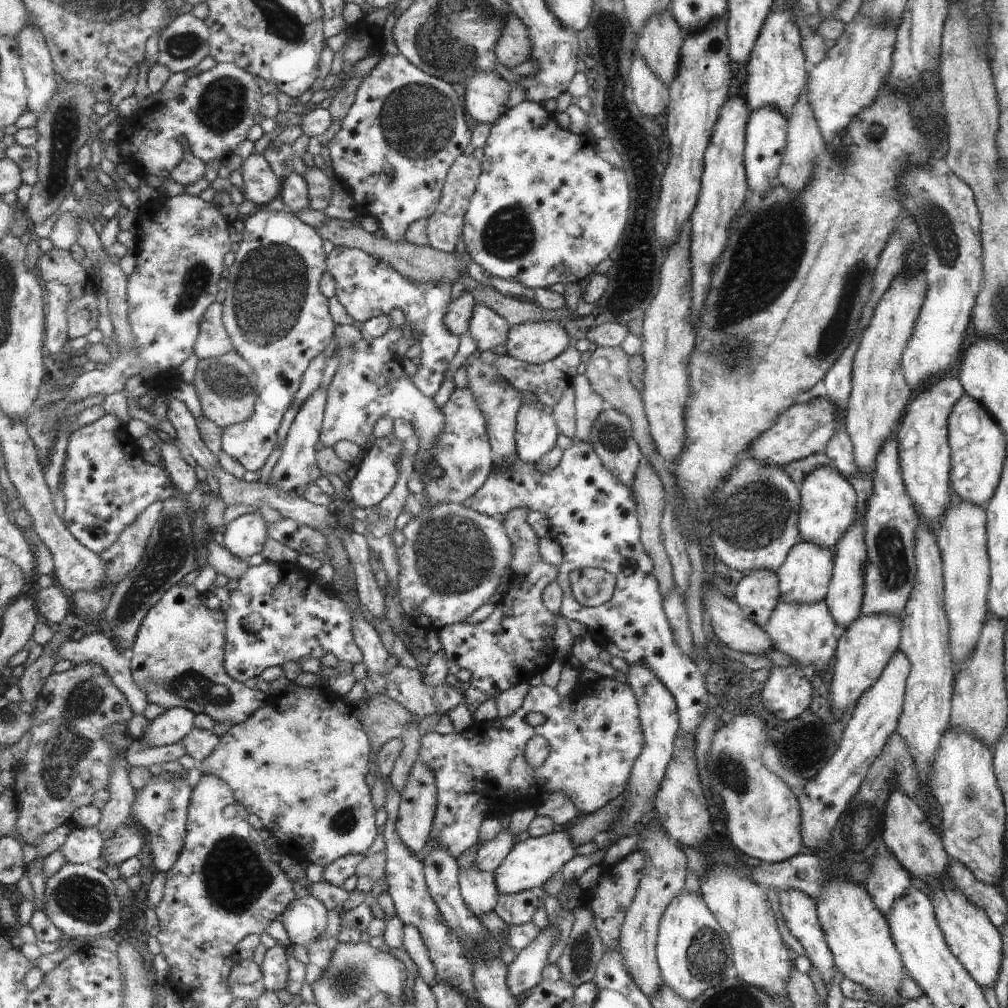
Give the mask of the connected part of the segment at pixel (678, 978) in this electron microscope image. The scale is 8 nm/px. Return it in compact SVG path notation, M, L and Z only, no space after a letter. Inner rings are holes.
M689 890L676 896L662 919L658 943L658 960L666 984L674 988L682 1000L696 1002L711 986L720 982L722 976L736 974L732 955L729 933L713 915L705 898Z

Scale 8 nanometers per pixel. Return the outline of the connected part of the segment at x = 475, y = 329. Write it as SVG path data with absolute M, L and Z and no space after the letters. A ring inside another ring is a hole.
M479 303L474 308L471 334L482 352L500 348L502 344L507 345L512 327L506 317L500 316L498 312L484 303Z

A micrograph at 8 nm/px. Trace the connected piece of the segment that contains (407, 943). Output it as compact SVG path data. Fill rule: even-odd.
M404 924L403 931L403 946L406 948L410 958L416 964L419 972L424 974L426 982L434 987L437 982L437 971L431 957L429 956L429 949L423 940L420 930L413 924Z

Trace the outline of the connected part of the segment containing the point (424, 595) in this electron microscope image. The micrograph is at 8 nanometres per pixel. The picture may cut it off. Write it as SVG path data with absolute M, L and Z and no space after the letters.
M425 503L424 514L416 516L405 528L405 543L399 548L400 554L400 602L405 613L428 631L441 631L453 624L465 623L477 610L489 603L502 580L511 577L514 570L514 542L506 532L503 518L466 507L462 503Z

